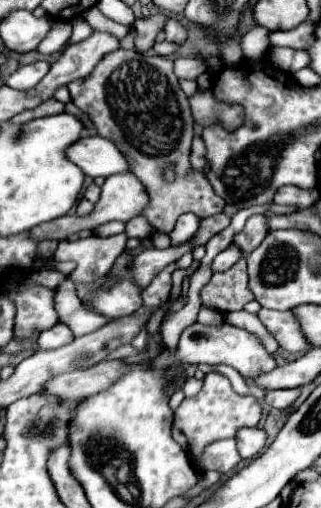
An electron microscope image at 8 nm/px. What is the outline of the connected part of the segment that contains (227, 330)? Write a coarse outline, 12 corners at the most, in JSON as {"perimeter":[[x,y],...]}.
{"perimeter":[[189,325],[149,367],[231,365],[243,377],[275,357],[245,329]]}

